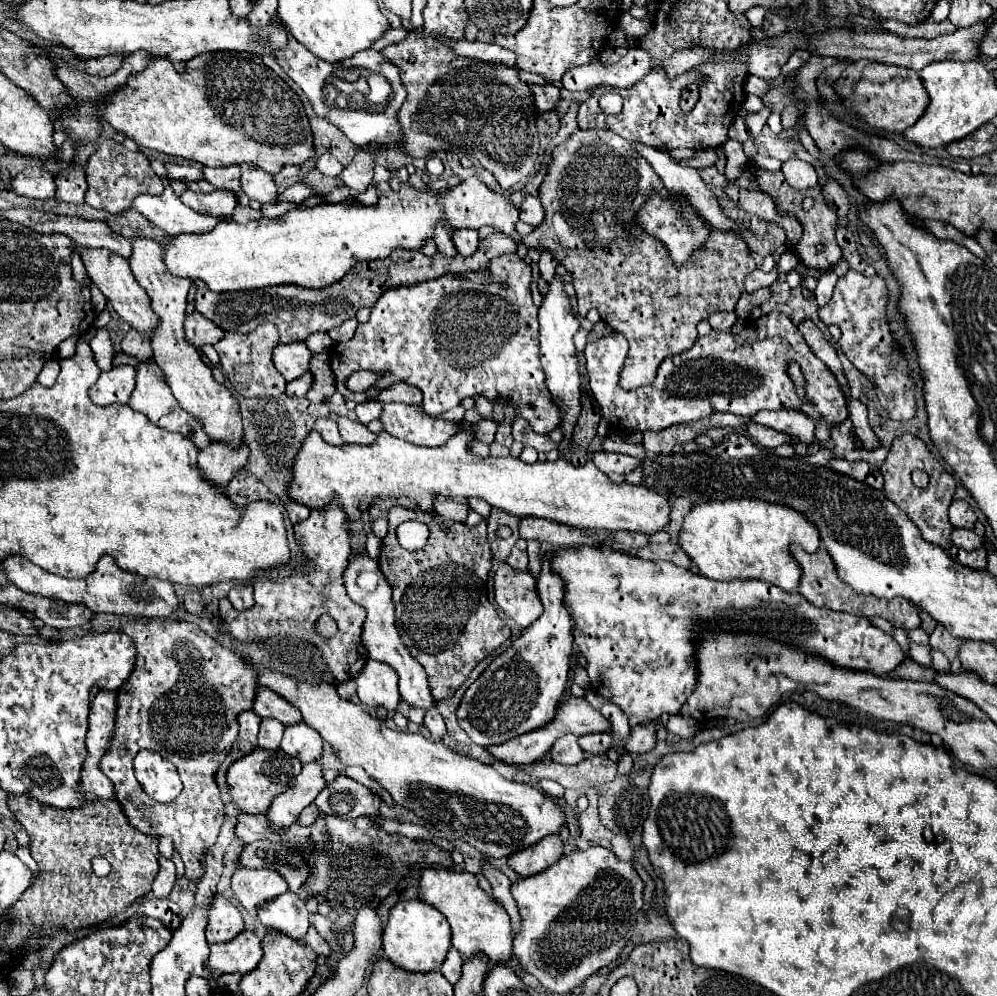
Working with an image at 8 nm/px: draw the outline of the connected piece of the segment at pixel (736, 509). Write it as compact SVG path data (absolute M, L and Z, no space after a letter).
M729 499L729 501L709 501L695 505L683 521L681 529L681 547L693 559L699 573L715 581L733 581L733 579L761 579L771 585L781 587L783 591L795 591L803 575L801 565L789 551L789 545L797 543L805 551L815 553L821 545L821 537L815 525L809 525L801 513L785 509L785 505L769 505L767 501L749 501L749 499Z

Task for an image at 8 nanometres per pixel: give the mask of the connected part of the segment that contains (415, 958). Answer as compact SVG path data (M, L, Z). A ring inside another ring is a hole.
M411 899L401 901L391 909L387 927L383 931L383 951L397 967L421 973L439 969L441 963L445 961L449 947L451 947L451 925L447 923L445 915L439 913L433 905L421 899Z

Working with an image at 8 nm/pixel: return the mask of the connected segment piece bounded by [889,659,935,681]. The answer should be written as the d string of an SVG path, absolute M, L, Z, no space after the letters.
M905 661L905 665L903 667L899 667L899 669L895 669L893 673L889 673L889 675L893 675L895 679L905 679L905 681L911 681L911 679L923 679L923 681L933 681L933 677L935 677L935 671L933 669L925 669L925 667L921 667L921 665L917 665L915 661Z

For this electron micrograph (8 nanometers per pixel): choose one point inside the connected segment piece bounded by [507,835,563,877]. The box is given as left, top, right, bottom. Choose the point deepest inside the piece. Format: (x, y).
(528, 862)

